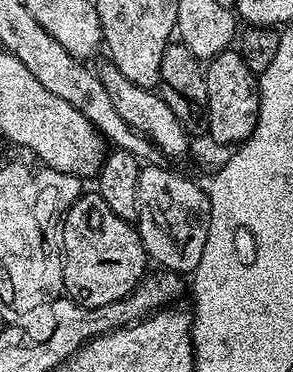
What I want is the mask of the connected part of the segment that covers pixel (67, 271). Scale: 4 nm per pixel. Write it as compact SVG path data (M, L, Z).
M99 194L81 195L64 213L62 255L67 299L87 308L110 306L110 302L129 296L144 279L144 267L150 264L139 231L129 221L118 218Z

